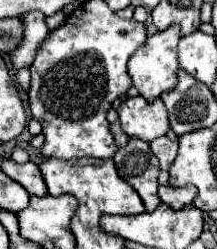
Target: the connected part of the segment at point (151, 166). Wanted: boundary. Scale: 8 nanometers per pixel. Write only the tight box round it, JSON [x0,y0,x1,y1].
[115,138,161,212]

